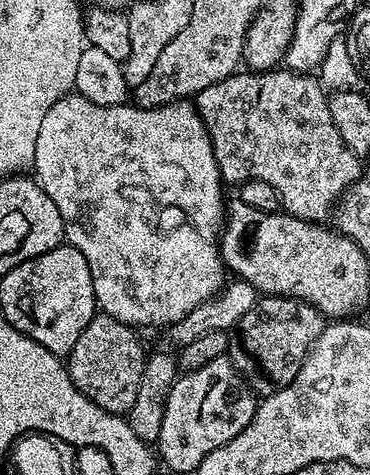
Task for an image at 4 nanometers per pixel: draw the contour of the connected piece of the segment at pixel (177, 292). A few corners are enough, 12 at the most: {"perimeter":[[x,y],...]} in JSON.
{"perimeter":[[74,91],[33,176],[132,327],[224,288],[225,182],[190,100]]}

